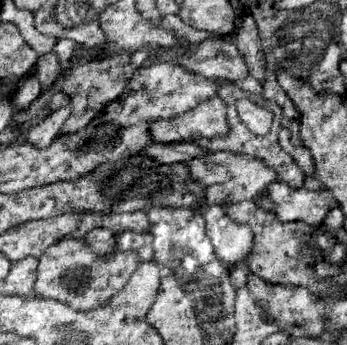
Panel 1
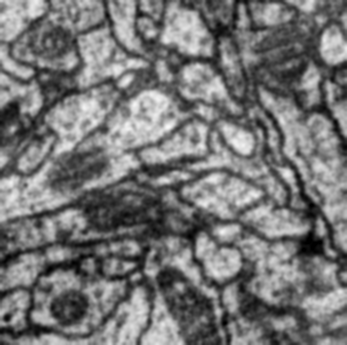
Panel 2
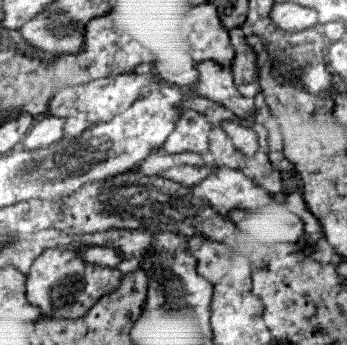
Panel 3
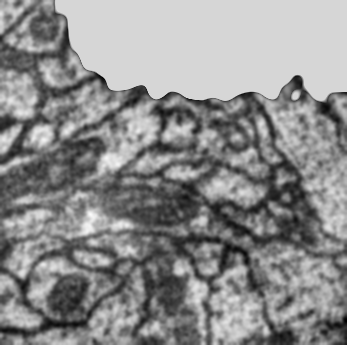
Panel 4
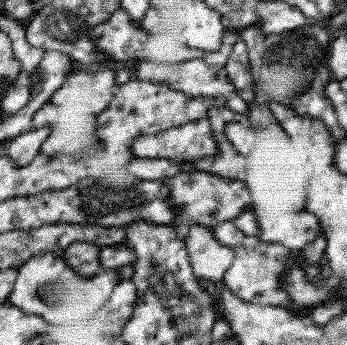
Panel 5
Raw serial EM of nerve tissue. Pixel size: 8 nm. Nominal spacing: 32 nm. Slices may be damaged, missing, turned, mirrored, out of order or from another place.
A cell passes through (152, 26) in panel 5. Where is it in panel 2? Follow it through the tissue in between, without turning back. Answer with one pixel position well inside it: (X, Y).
(146, 25)

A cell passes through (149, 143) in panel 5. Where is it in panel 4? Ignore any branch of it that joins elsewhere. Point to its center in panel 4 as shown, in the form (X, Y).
(180, 129)

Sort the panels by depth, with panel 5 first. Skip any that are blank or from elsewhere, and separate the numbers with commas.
5, 1, 2, 3, 4

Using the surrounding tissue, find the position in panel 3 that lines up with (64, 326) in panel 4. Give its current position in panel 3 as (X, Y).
(65, 321)

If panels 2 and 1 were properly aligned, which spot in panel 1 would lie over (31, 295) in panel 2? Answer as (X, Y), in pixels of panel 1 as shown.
(42, 265)

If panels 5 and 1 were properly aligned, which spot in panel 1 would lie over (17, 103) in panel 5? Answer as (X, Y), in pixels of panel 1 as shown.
(29, 91)

